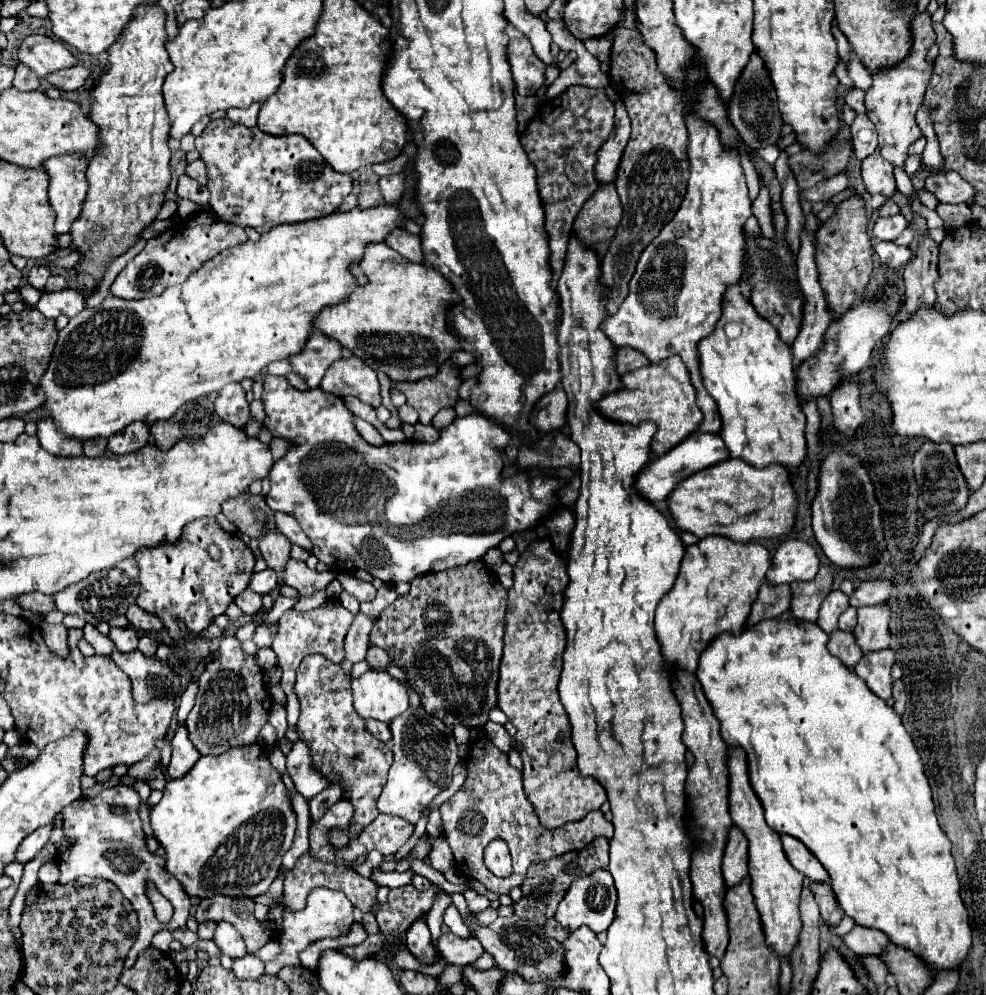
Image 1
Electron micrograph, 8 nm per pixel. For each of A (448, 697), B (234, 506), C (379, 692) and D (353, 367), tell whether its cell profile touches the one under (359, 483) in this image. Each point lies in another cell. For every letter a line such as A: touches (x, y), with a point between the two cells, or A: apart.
A: touches (445, 569)
B: touches (268, 504)
C: apart
D: touches (330, 392)

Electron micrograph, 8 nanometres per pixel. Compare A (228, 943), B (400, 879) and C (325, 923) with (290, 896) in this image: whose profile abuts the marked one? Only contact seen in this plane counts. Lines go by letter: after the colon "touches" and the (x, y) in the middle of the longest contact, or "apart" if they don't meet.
A: apart
B: touches (373, 882)
C: touches (322, 887)

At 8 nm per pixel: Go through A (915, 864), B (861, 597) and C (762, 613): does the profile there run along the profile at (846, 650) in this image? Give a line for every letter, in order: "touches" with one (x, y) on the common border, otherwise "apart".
A: touches (836, 655)
B: apart
C: apart

